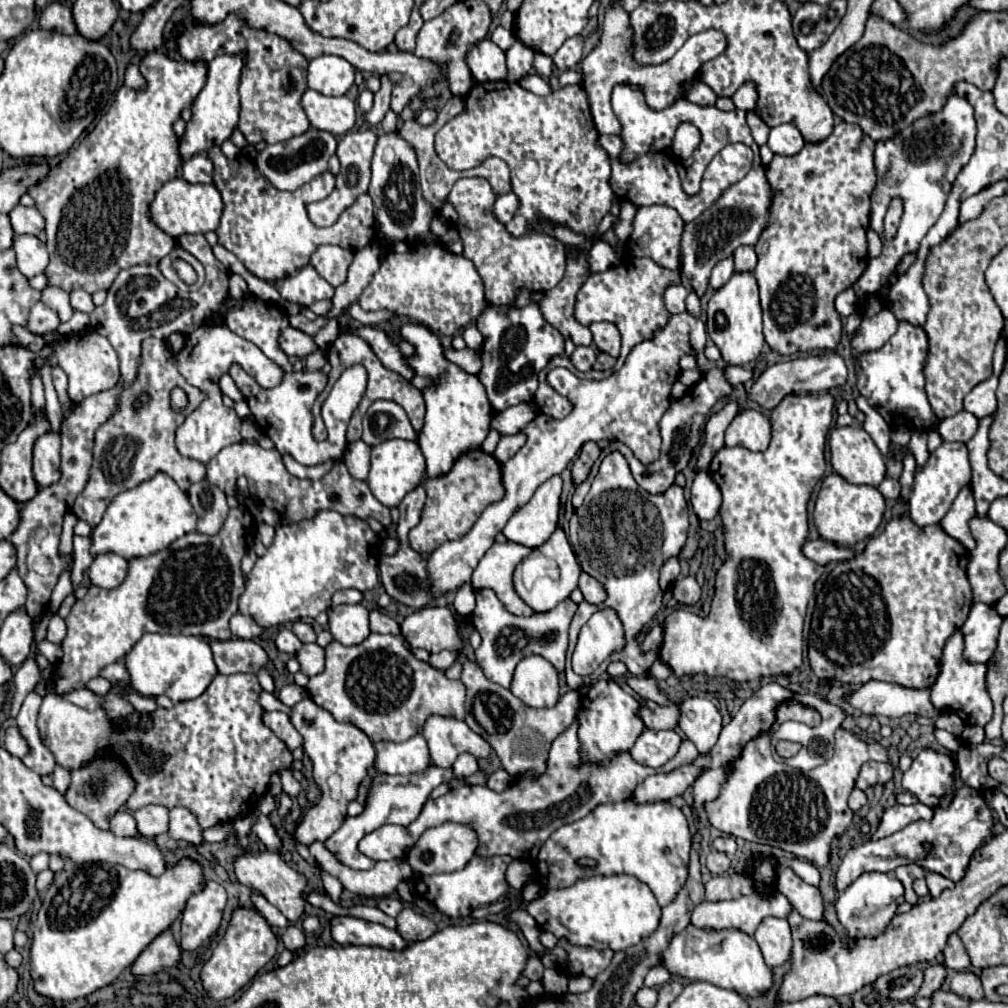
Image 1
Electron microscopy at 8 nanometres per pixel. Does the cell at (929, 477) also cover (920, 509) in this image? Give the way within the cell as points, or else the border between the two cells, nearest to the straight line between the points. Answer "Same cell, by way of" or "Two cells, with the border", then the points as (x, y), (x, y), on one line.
Same cell, by way of (930, 502)

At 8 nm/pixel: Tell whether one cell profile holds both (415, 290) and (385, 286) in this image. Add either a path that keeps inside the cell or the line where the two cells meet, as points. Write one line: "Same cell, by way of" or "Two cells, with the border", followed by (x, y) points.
Same cell, by way of (400, 281)

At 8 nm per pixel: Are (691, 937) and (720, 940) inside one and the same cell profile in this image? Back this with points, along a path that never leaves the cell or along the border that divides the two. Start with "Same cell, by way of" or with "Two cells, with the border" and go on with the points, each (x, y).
Same cell, by way of (705, 941)

